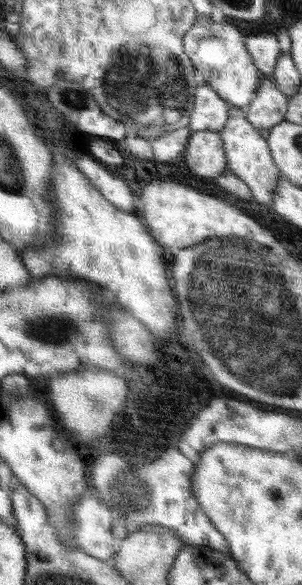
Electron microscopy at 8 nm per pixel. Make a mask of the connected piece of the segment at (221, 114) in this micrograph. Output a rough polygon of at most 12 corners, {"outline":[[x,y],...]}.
{"outline":[[208,84],[197,86],[188,128],[219,132],[232,106]]}

